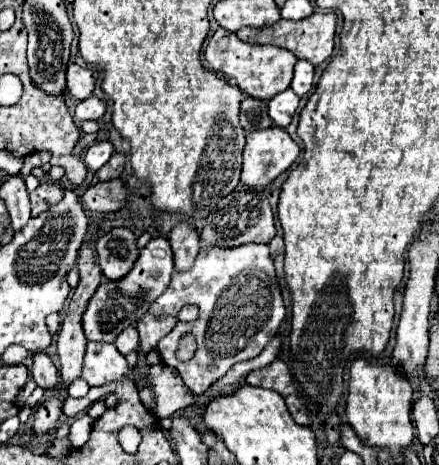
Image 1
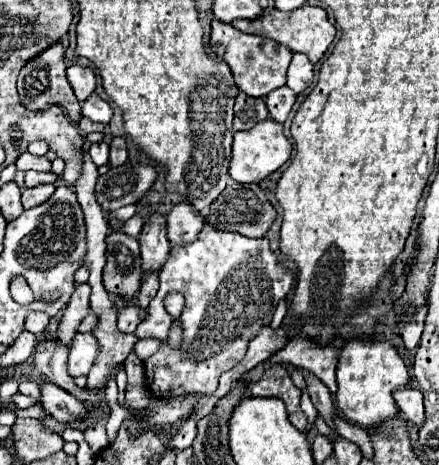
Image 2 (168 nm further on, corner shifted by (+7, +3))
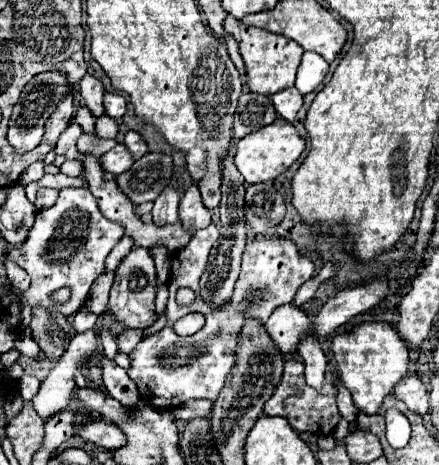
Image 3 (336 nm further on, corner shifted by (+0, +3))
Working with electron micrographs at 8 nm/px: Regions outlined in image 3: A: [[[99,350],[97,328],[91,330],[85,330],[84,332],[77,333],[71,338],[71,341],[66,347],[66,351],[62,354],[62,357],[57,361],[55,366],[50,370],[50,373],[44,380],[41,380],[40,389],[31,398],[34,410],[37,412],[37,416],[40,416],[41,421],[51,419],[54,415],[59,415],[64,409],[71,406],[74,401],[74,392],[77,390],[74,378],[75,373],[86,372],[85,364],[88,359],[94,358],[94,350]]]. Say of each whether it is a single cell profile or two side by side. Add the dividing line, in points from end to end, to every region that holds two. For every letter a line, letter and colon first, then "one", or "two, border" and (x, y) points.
A: one

